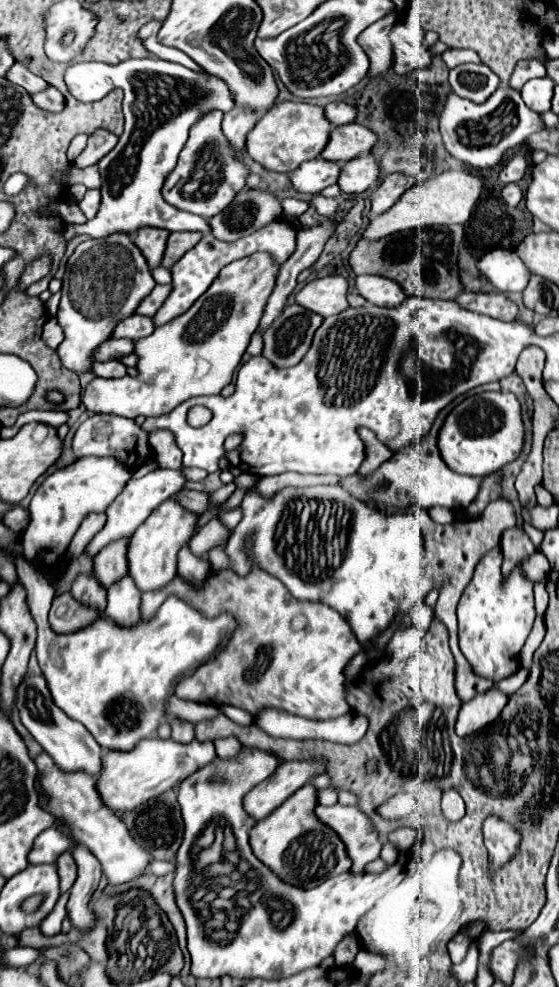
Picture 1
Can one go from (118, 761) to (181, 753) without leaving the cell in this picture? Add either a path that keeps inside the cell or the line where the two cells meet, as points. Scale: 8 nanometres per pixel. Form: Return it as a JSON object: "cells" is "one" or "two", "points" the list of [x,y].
{"cells":"one","points":[[151,764]]}

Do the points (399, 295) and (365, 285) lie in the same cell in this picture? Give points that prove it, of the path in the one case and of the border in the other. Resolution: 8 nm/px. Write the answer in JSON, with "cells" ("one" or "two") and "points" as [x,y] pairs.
{"cells":"one","points":[[397,299]]}

